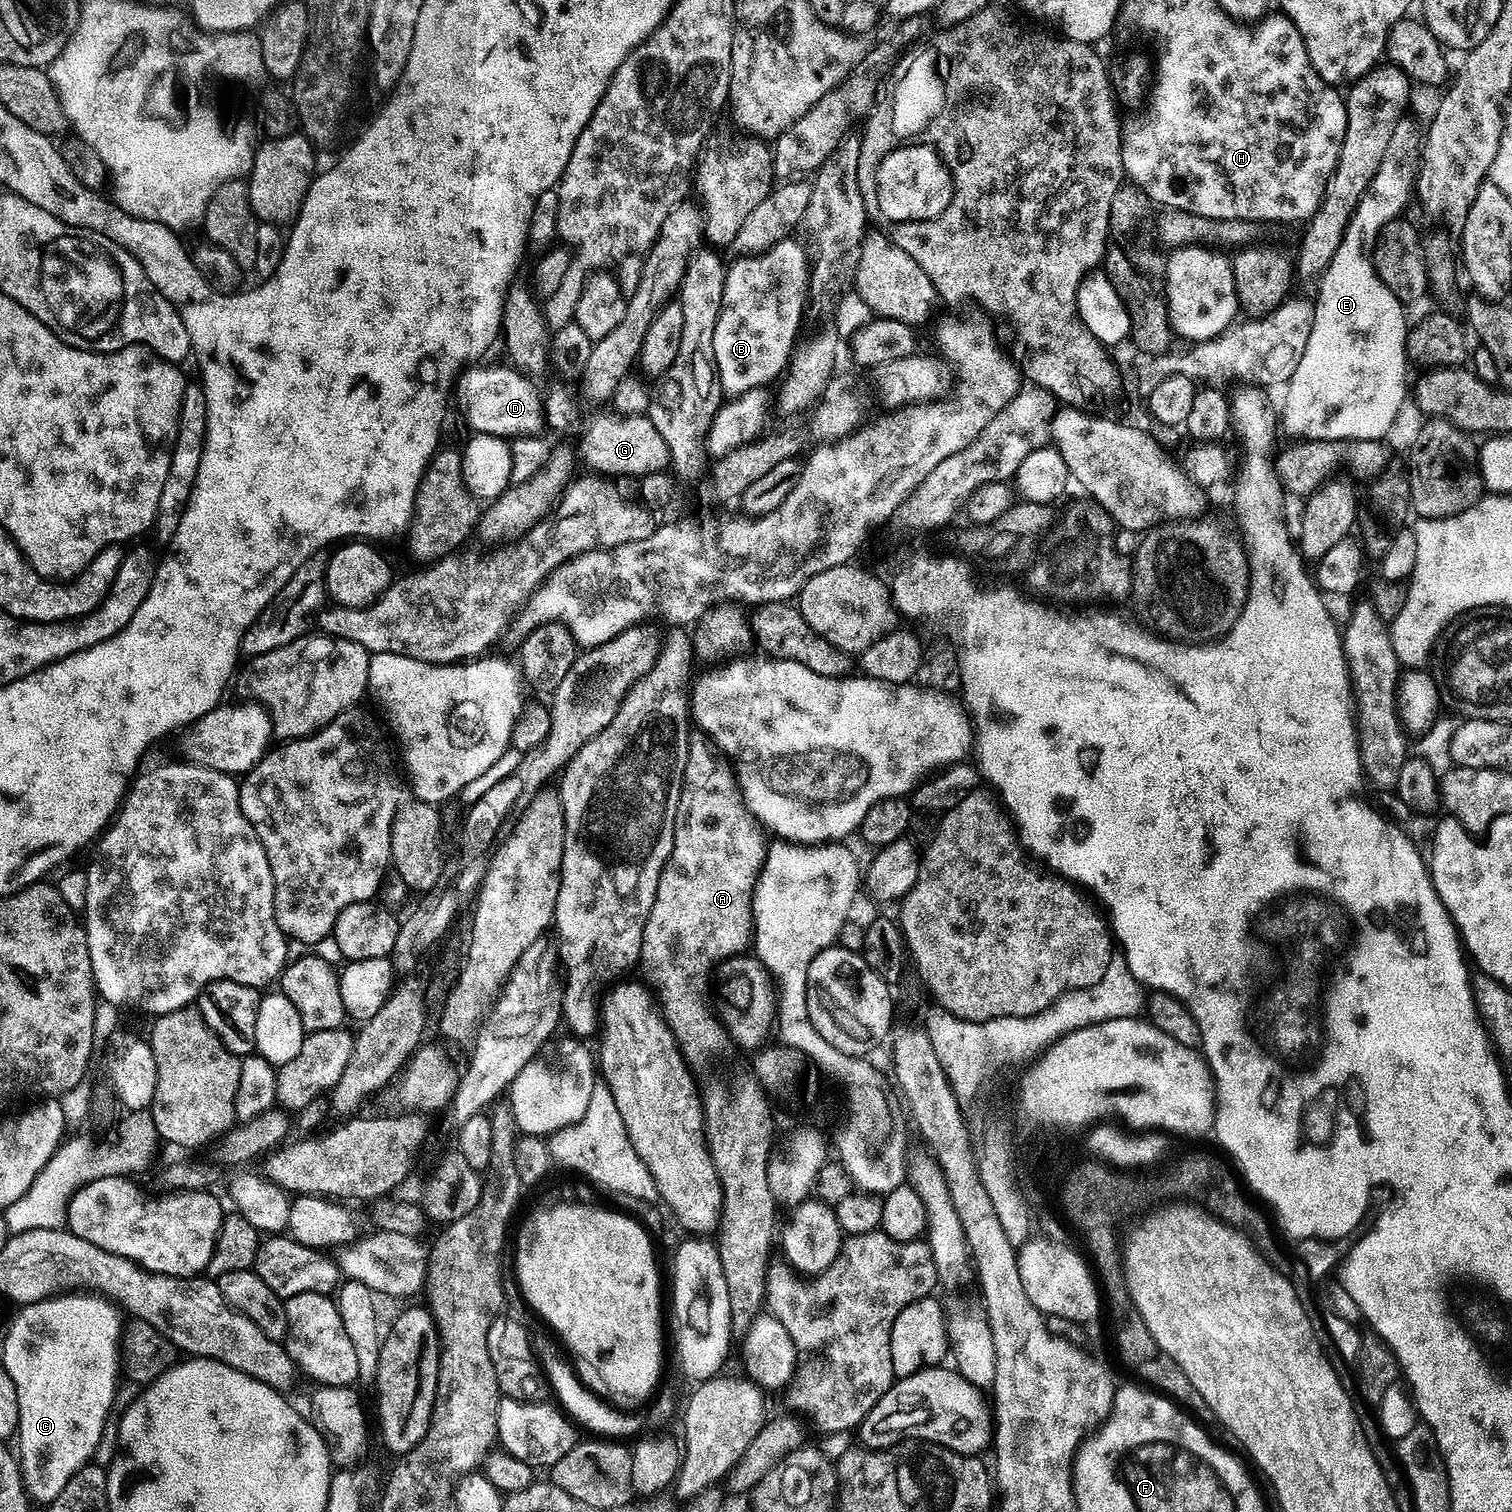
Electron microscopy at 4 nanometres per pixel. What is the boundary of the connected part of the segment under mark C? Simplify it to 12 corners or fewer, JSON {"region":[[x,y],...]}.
{"region":[[117,1305],[11,1317],[24,1490],[47,1506],[95,1457],[118,1394]]}

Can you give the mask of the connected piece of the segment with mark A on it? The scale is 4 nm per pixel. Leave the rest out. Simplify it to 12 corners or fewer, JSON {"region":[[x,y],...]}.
{"region":[[689,733],[638,968],[689,1065],[734,1041],[714,969],[753,943],[769,841]]}

